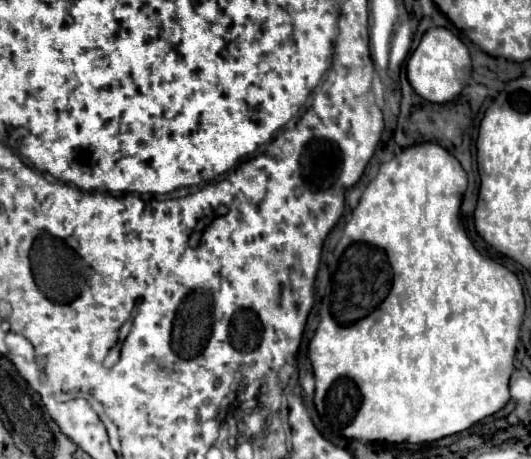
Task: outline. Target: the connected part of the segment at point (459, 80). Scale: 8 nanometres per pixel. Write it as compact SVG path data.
M429 28L419 46L415 48L415 52L409 56L407 62L407 78L413 86L413 90L435 104L445 104L451 102L467 84L471 76L471 58L469 58L469 50L467 46L447 28Z

